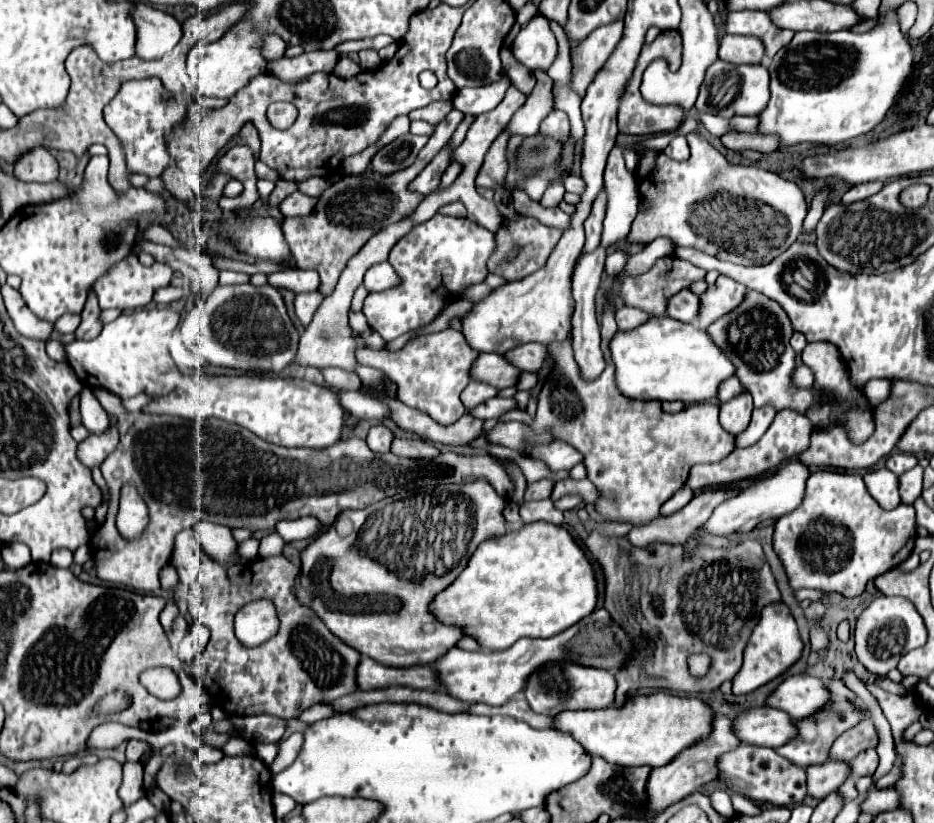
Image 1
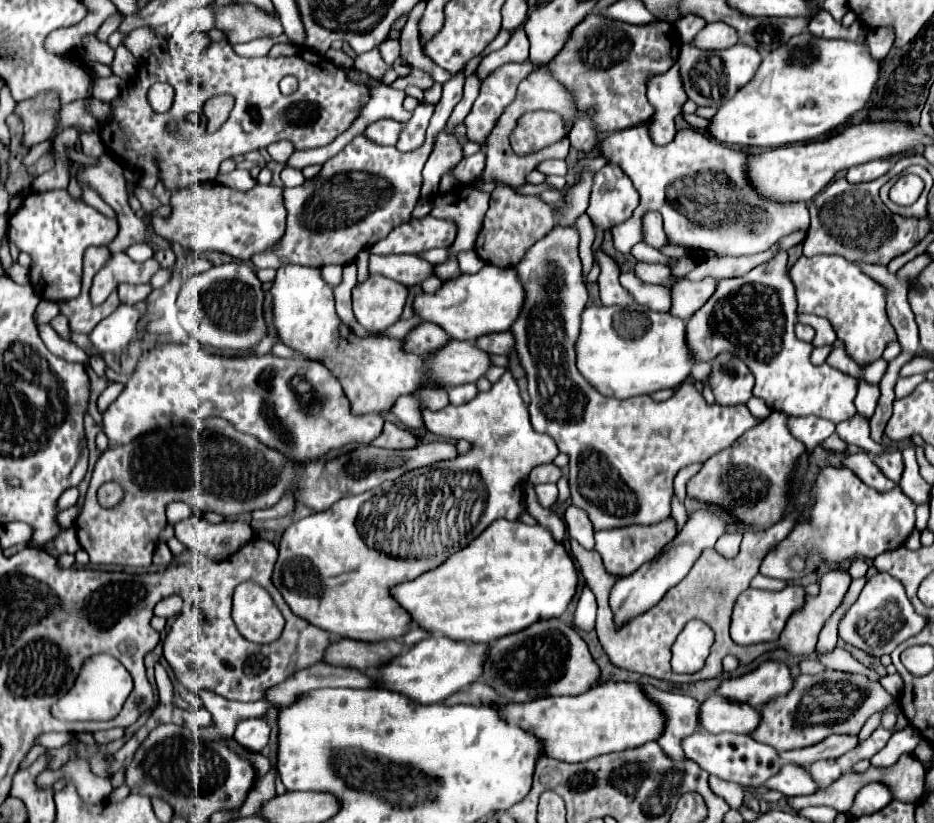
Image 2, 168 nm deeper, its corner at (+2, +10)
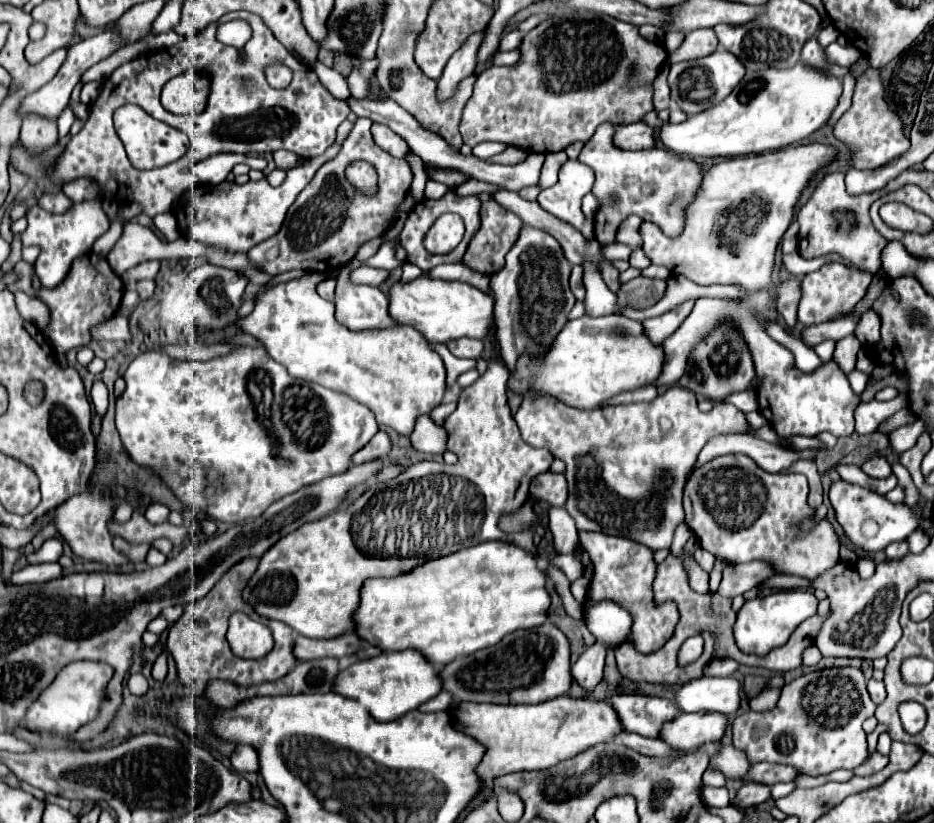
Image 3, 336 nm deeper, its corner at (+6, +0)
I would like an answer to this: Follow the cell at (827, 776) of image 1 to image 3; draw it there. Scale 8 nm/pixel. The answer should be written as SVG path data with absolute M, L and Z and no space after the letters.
M743 783L743 787L737 793L739 805L741 807L755 807L761 805L765 801L771 799L771 787L763 785L763 783Z

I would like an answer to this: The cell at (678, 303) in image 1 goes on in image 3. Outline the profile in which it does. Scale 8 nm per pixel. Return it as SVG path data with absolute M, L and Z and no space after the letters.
M603 265L603 267L601 267L601 277L603 277L605 285L607 285L613 293L619 291L619 287L621 287L621 283L619 283L619 271L617 271L613 265Z

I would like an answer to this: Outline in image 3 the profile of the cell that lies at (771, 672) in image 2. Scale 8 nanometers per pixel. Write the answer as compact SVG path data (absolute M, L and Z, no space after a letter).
M701 677L683 685L675 695L683 713L717 711L729 715L739 711L741 699L743 687L735 677Z

